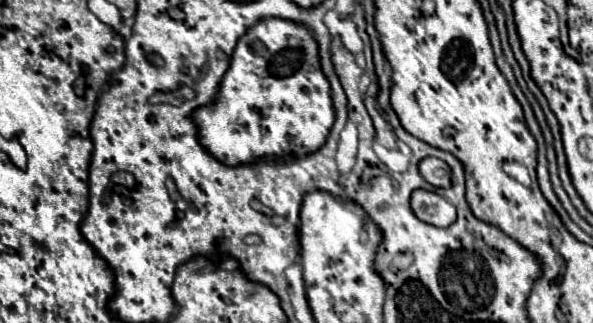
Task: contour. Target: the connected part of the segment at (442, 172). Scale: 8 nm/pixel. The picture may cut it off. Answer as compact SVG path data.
M429 157L429 159L423 159L421 165L421 175L425 181L429 181L433 187L443 187L447 189L451 185L451 175L447 173L447 165L445 161L439 161L435 157Z

